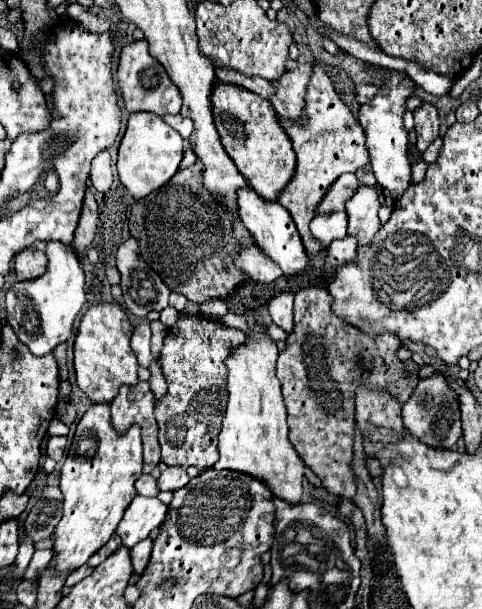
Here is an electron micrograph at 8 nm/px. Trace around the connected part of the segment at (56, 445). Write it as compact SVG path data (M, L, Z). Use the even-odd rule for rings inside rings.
M51 436L49 442L47 442L47 454L59 462L61 456L63 456L63 448L65 448L65 438L63 436Z

